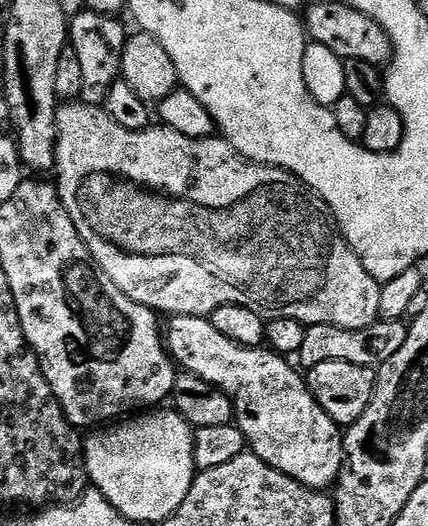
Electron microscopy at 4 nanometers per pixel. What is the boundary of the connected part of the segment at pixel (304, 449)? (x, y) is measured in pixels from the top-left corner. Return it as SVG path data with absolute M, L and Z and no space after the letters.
M170 317L167 322L164 340L170 356L185 372L204 379L219 393L225 393L233 400L234 421L246 437L249 452L255 453L276 471L296 479L307 489L326 491L337 482L342 471L343 430L327 415L324 407L316 403L305 376L293 364L290 366L283 354L269 347L238 345L228 339L228 335L220 335L220 331L216 331L214 324L205 317Z

